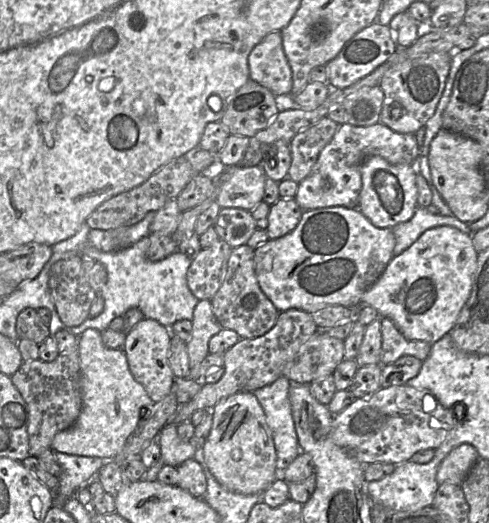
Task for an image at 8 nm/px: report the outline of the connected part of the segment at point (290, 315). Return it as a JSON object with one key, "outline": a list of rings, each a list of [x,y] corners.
{"outline":[[[301,310],[281,312],[276,325],[265,335],[240,341],[225,352],[224,374],[213,384],[203,384],[198,394],[179,406],[172,423],[179,425],[190,420],[197,410],[211,410],[217,403],[239,392],[253,392],[276,381],[284,367],[298,355],[301,346],[319,331],[312,314]]]}

